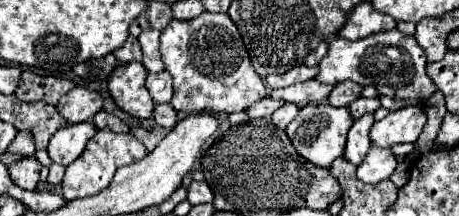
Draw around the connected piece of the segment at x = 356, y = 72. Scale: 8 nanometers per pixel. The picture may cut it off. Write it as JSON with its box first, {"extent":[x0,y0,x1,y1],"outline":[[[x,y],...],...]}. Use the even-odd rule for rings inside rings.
{"extent":[315,28,437,102],"outline":[[[397,28],[355,42],[337,36],[335,40],[331,40],[329,52],[319,64],[319,74],[315,78],[319,82],[331,84],[351,80],[361,86],[377,86],[379,94],[387,94],[391,98],[417,98],[421,102],[425,102],[437,90],[425,72],[423,50],[413,36],[407,36]]]}

